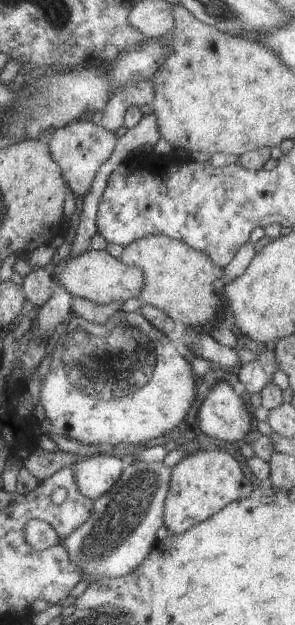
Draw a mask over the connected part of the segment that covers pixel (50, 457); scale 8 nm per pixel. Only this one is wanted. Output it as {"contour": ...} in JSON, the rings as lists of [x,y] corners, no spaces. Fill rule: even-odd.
{"contour":[[[40,447],[34,450],[28,459],[23,460],[23,466],[30,471],[38,481],[47,480],[61,469],[72,467],[82,456],[62,451],[44,451]]]}

